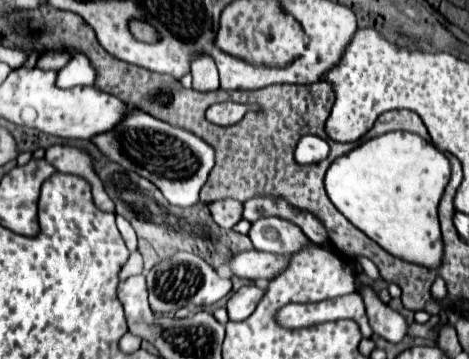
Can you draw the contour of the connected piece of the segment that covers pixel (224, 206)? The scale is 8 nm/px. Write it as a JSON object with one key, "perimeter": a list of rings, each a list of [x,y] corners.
{"perimeter":[[[228,198],[228,200],[214,202],[214,206],[212,206],[210,212],[212,212],[212,216],[214,216],[214,220],[216,220],[218,226],[232,228],[234,224],[238,224],[242,220],[242,210],[244,210],[242,202]]]}

